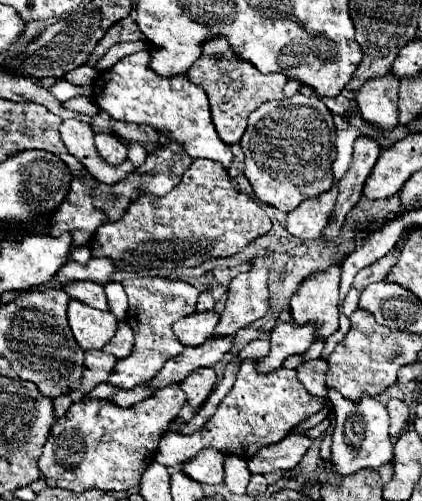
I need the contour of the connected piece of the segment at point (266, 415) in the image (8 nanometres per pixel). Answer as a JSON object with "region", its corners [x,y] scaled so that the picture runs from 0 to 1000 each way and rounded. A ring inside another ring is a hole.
{"region":[[[607,717],[573,721],[555,772],[474,860],[455,868],[393,860],[389,876],[379,876],[370,920],[393,932],[427,928],[469,908],[479,896],[512,896],[531,908],[564,908],[573,916],[597,916],[607,900],[668,880],[701,848],[725,840],[735,828],[754,824],[773,808],[768,792],[730,788],[720,768],[706,760],[697,737],[664,733],[659,741],[621,745],[607,733],[611,733]]]}

